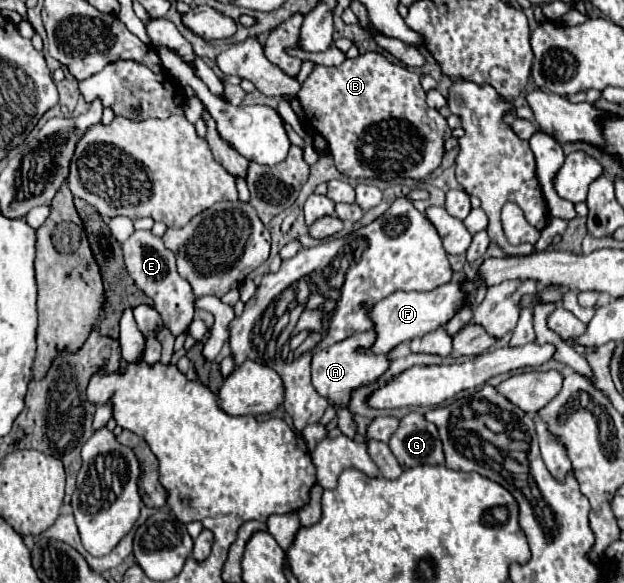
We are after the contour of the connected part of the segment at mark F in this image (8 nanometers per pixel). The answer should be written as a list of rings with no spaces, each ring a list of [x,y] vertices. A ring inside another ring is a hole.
[[[447,282],[435,290],[429,292],[393,292],[387,298],[379,300],[373,306],[367,306],[367,316],[373,322],[375,342],[369,348],[359,348],[359,352],[367,354],[387,354],[391,348],[395,348],[401,342],[409,342],[417,336],[423,336],[439,326],[443,326],[461,306],[463,306],[463,292],[459,288],[459,282]]]

